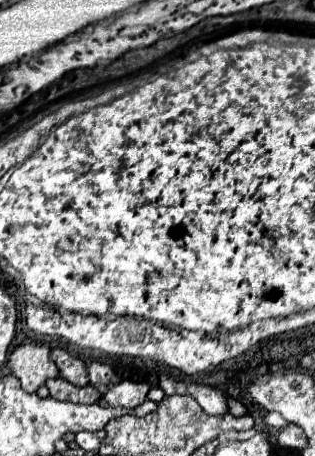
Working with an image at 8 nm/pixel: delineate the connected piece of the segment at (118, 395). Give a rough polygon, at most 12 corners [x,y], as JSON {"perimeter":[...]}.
{"perimeter":[[120,381],[108,387],[108,405],[134,409],[144,403],[148,383]]}

